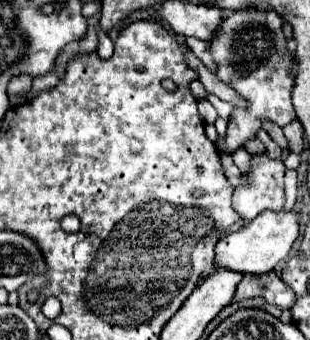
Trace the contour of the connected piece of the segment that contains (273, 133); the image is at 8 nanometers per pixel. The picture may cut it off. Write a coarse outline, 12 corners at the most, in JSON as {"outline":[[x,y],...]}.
{"outline":[[266,123],[266,131],[284,151],[288,151],[288,139],[280,127]]}

